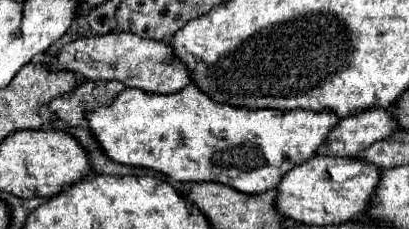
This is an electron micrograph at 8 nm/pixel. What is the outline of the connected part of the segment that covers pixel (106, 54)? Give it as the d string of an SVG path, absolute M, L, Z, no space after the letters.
M111 32L103 36L77 38L65 44L49 62L51 70L69 70L85 80L117 80L127 88L137 88L149 94L171 94L191 84L189 70L173 56L165 42L151 42L127 32Z

